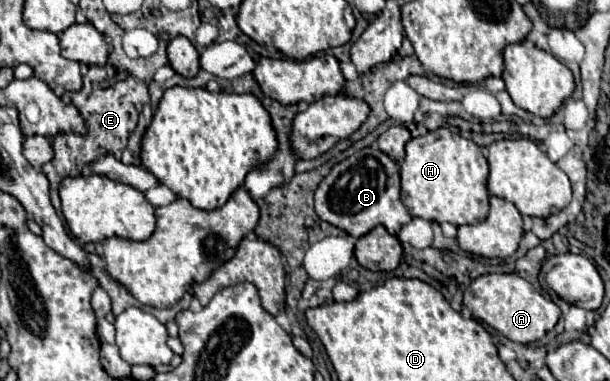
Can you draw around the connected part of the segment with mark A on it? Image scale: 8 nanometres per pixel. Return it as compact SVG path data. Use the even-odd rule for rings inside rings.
M484 274L472 280L464 290L464 306L472 312L472 318L486 322L508 340L520 344L544 338L560 318L560 308L550 298L542 296L528 280L522 280L516 274Z

